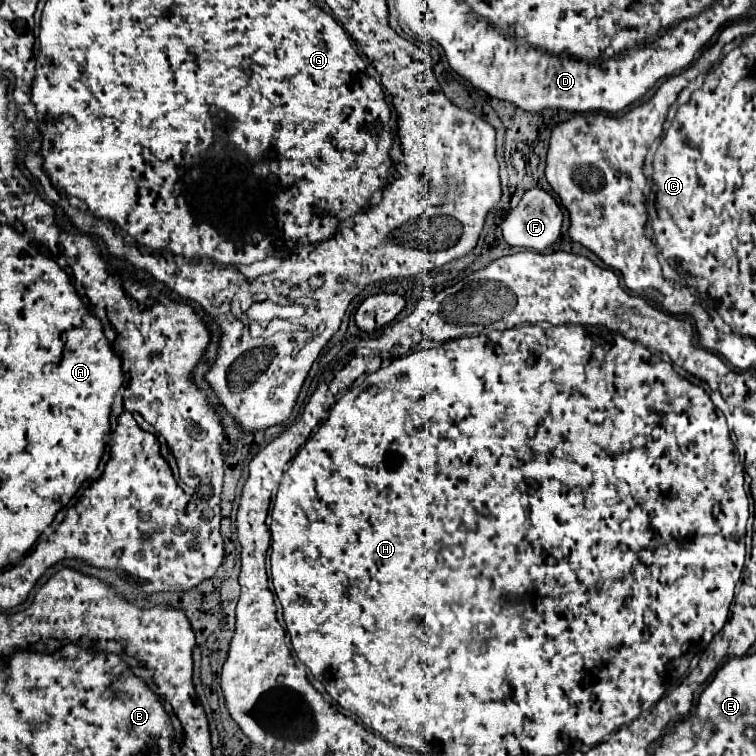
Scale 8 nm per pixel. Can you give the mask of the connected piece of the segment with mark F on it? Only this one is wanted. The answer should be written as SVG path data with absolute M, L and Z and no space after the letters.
M528 189L520 203L508 211L508 215L502 221L502 235L504 241L512 247L524 247L524 249L534 249L534 251L544 251L550 247L558 237L562 229L562 209L556 203L556 199L546 193L544 189Z

